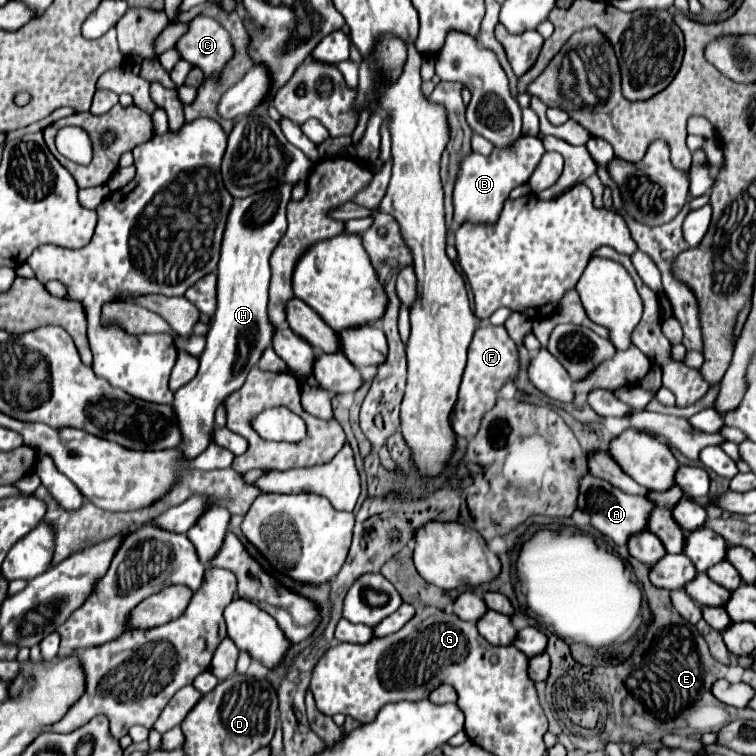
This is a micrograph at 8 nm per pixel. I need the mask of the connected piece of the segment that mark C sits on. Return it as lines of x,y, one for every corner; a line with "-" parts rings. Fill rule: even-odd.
198,14
186,34
176,42
176,50
182,60
204,72
204,78
220,80
224,66
232,60
234,48
230,34
212,18

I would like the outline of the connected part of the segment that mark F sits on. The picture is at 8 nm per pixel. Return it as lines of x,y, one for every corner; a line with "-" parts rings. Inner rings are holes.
486,326
476,330
474,340
470,344
468,350
468,364
466,364
466,372
460,384
460,392
458,392
458,402
454,406
450,424
454,434
468,438
474,436
474,432
478,432
478,420
482,418
482,412
486,412
486,408
492,408
494,400
498,398
500,388
512,380
518,374
518,354
516,354
516,344
510,340
508,332
504,326

